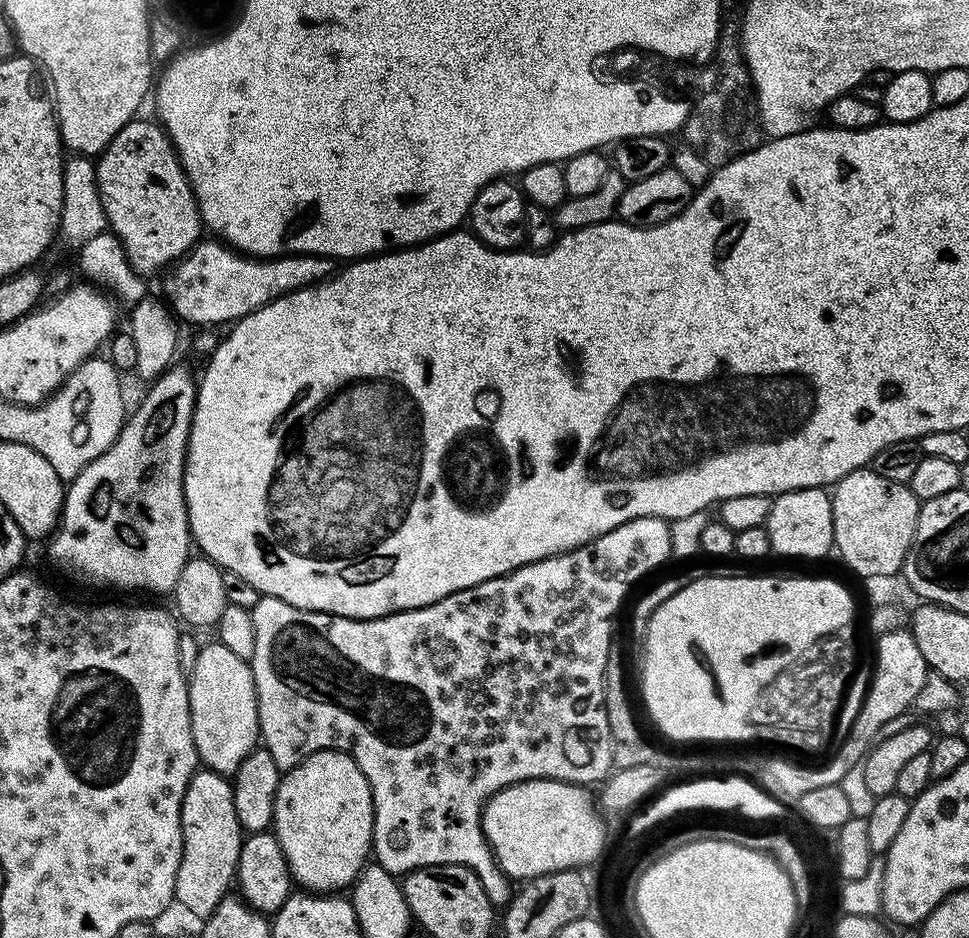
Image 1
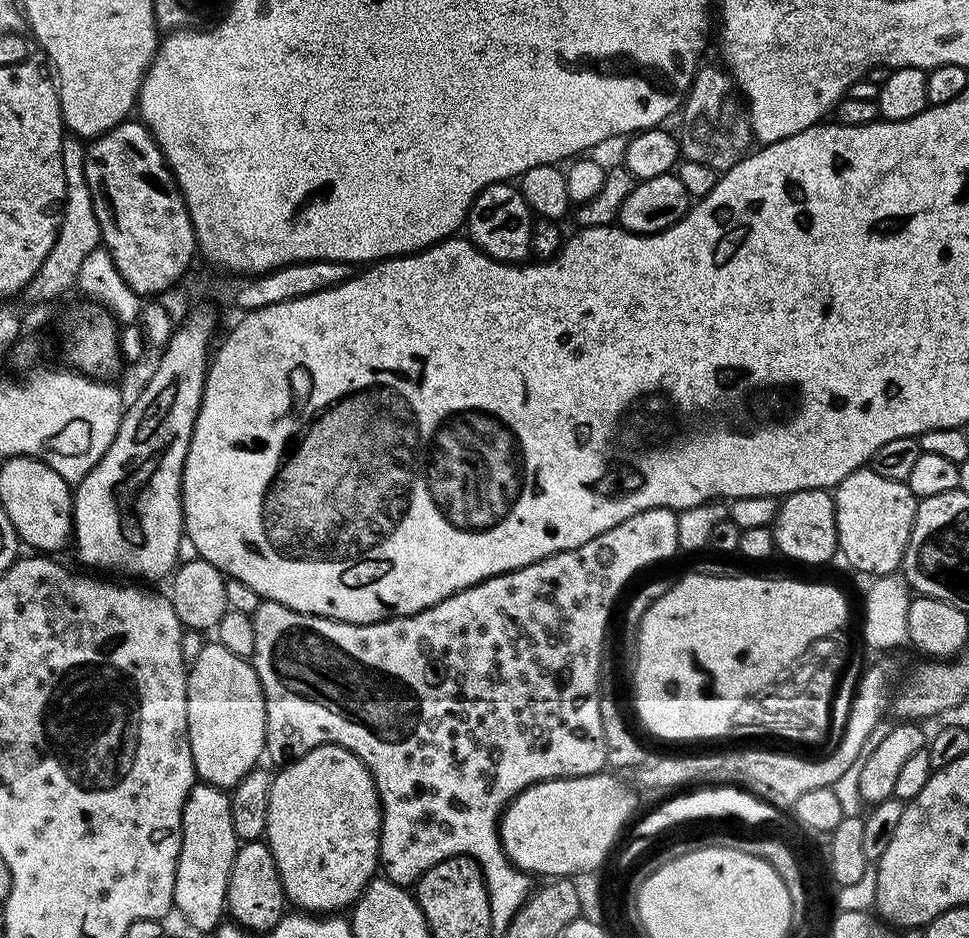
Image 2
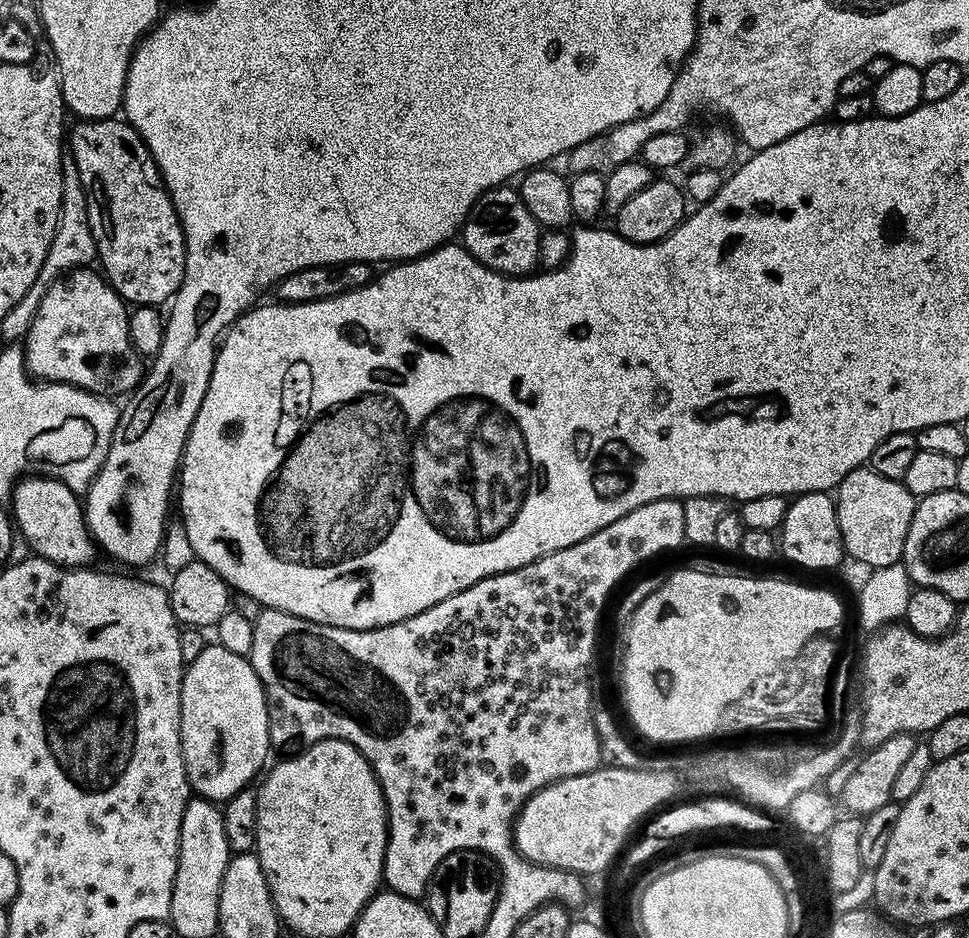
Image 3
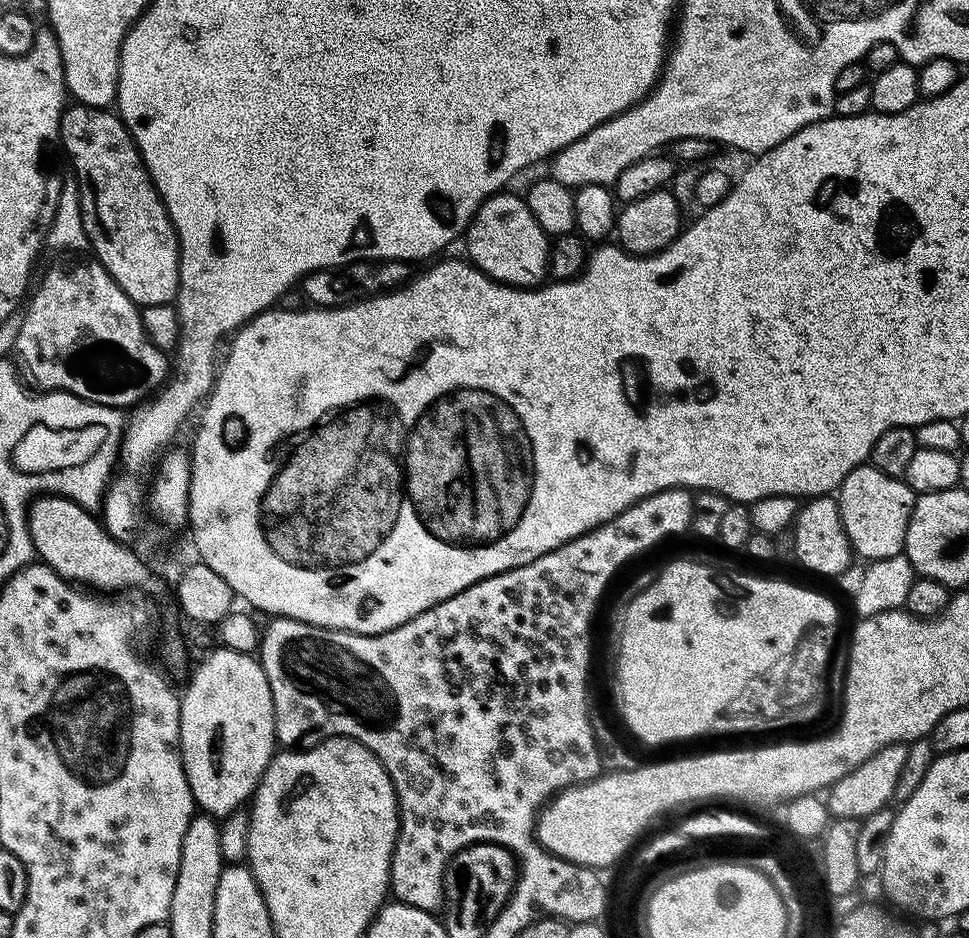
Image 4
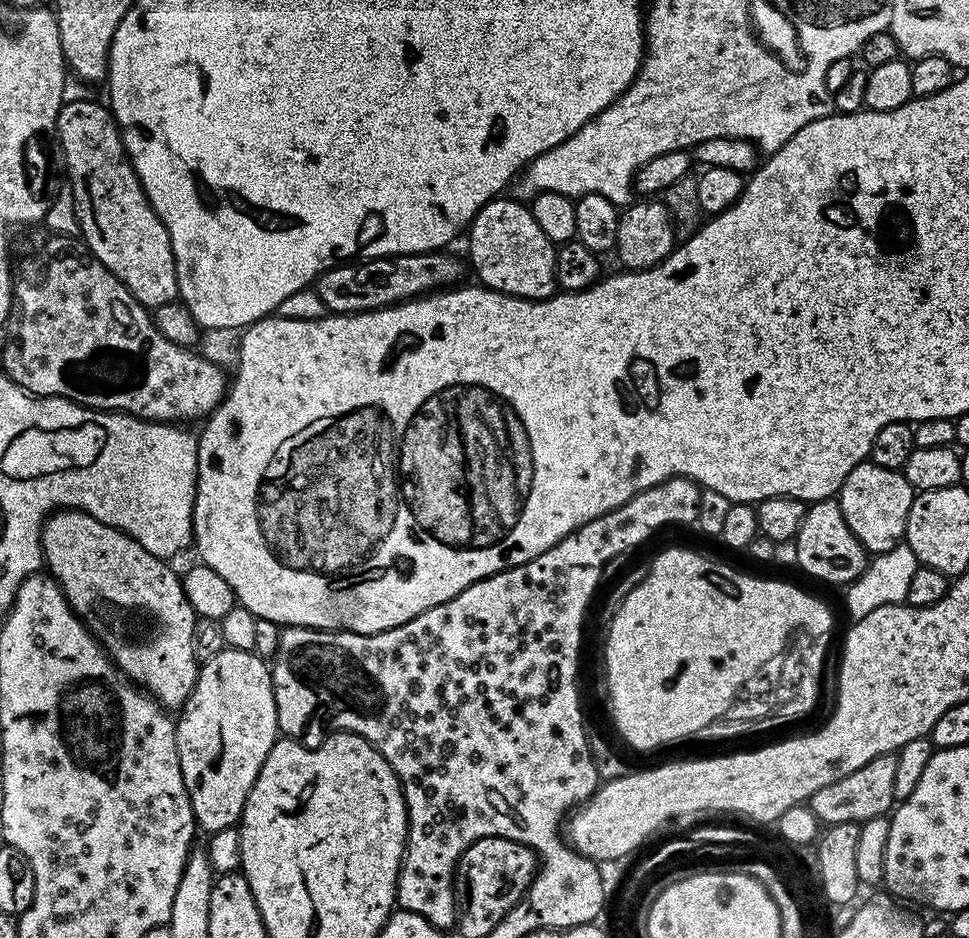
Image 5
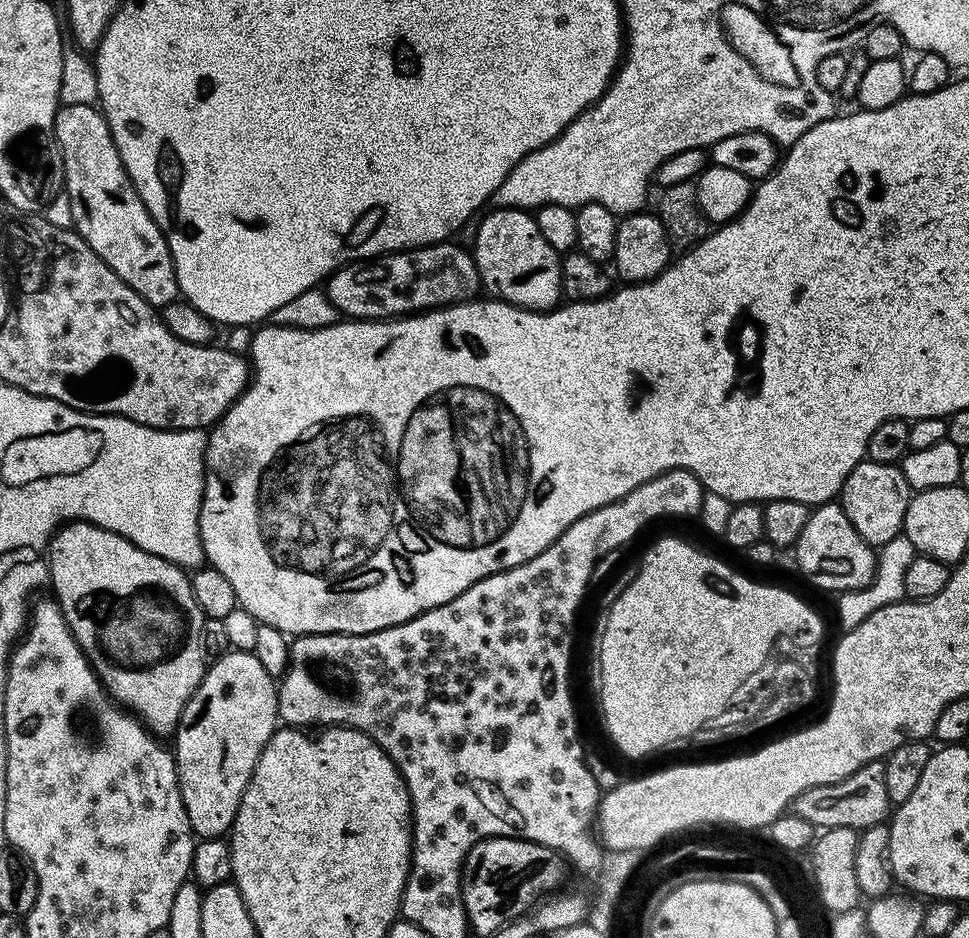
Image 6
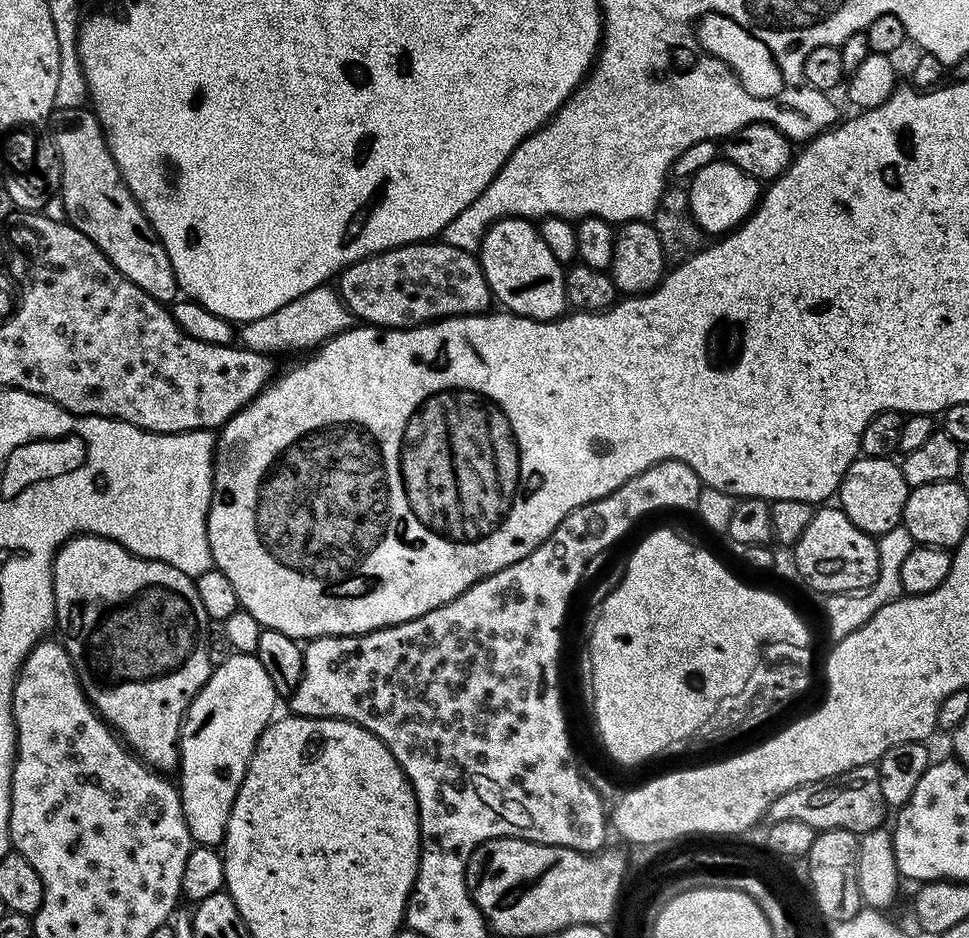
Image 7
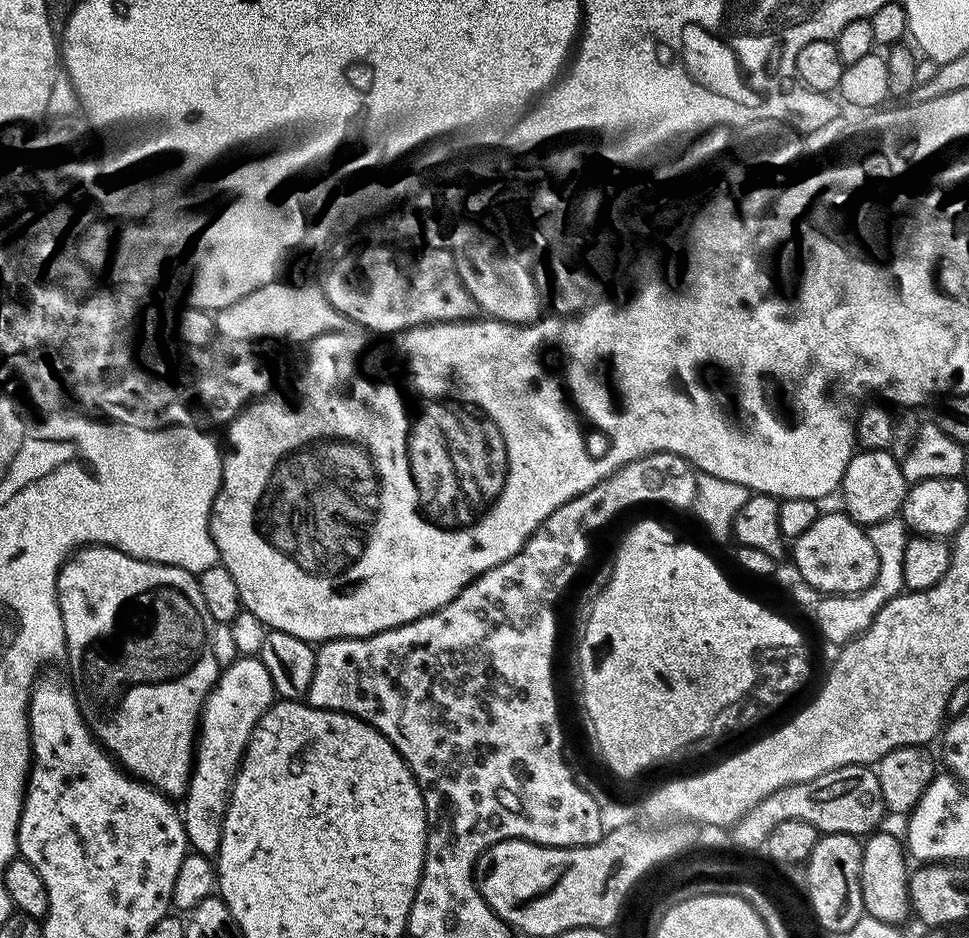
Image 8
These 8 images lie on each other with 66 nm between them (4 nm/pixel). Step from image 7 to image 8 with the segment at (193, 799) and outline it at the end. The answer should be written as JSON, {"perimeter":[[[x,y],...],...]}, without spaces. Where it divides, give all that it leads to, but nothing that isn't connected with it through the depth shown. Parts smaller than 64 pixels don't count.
{"perimeter":[[[240,656],[221,671],[216,685],[204,700],[192,762],[192,777],[182,797],[182,815],[189,849],[193,853],[215,857],[222,842],[224,815],[228,809],[228,796],[240,769],[240,760],[256,723],[272,707],[276,691],[270,682],[270,673],[254,656]]]}

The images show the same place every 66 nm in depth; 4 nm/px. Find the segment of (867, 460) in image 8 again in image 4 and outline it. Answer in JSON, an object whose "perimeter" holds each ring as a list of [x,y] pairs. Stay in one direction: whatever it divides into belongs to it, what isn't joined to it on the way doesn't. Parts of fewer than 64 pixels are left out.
{"perimeter":[[[865,462],[850,470],[838,489],[838,503],[842,526],[853,553],[864,562],[894,558],[901,555],[906,542],[906,530],[910,526],[910,514],[916,505],[917,493],[912,491],[899,476],[882,474]]]}

